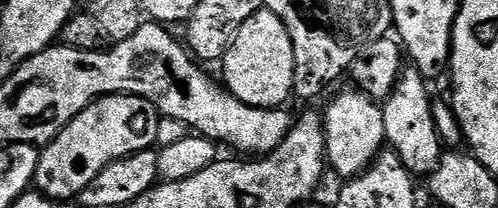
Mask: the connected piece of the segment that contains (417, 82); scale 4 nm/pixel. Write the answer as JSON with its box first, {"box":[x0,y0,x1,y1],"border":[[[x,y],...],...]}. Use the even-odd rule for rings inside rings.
{"box":[381,66,443,178],"border":[[[412,66],[404,69],[389,99],[384,101],[381,113],[385,123],[388,147],[399,154],[401,161],[415,178],[428,177],[439,166],[443,155],[443,141],[433,117],[434,101],[429,100],[430,85]]]}

